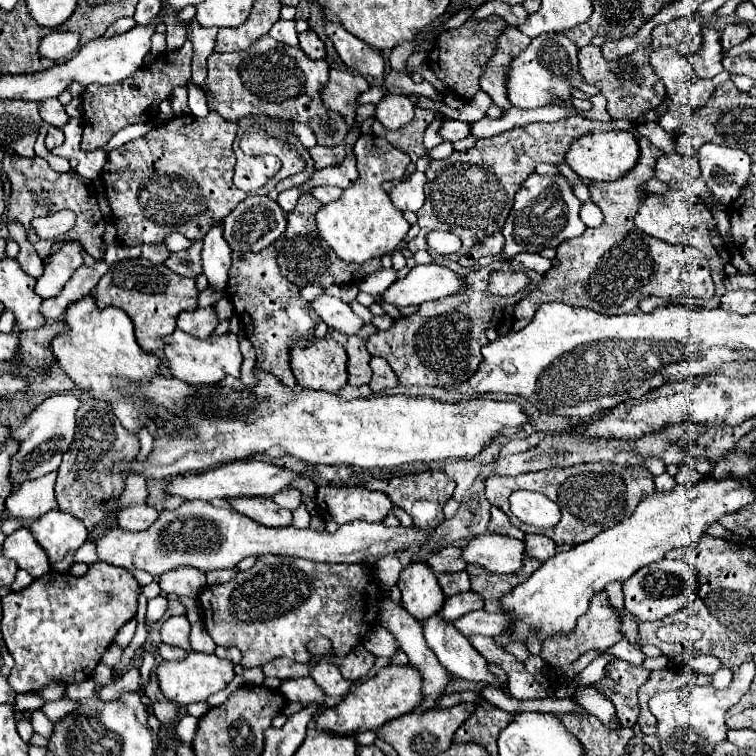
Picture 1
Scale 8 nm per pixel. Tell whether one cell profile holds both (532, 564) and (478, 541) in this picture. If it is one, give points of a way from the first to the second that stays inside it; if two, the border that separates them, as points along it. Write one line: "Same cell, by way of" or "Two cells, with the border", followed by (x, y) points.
Two cells, with the border (468, 565), (478, 564), (491, 572), (499, 574), (515, 573), (523, 568), (523, 561), (526, 556)

